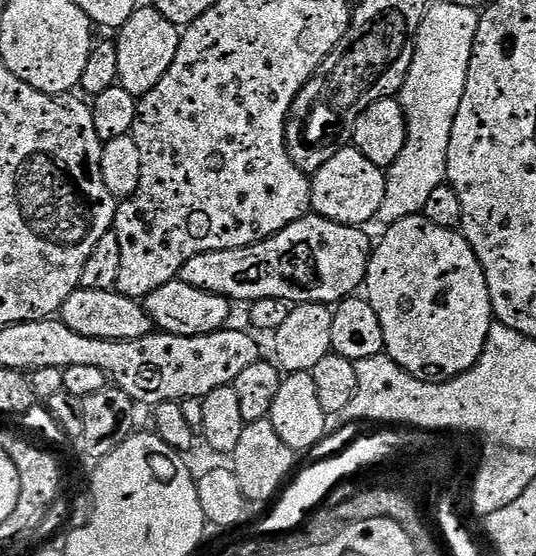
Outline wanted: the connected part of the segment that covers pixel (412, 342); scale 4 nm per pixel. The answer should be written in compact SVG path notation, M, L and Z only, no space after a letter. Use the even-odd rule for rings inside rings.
M410 214L407 218L402 218L401 220L390 223L384 230L387 231L384 232L383 239L381 239L376 246L374 243L373 249L370 251L367 259L365 297L368 304L373 308L377 320L381 324L383 349L387 357L395 361L399 368L404 369L405 372L425 382L443 382L447 379L455 378L459 374L463 374L477 364L477 360L483 354L483 346L487 342L487 333L489 333L493 325L487 281L485 280L483 269L475 253L458 229L437 224L433 220L423 217L422 214Z

